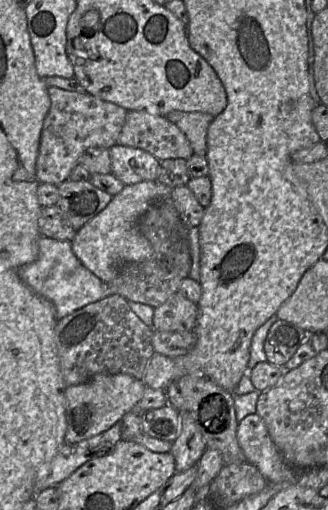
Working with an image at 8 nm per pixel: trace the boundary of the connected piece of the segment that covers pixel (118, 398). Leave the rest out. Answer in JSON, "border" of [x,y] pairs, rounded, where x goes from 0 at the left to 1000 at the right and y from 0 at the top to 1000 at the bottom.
{"border":[[[305,731],[241,755],[204,757],[201,780],[201,869],[235,869],[271,861],[369,827],[381,810],[418,798],[436,776],[442,753],[412,739],[363,731]]]}

